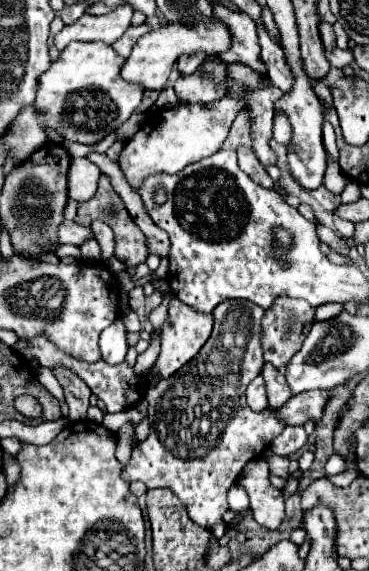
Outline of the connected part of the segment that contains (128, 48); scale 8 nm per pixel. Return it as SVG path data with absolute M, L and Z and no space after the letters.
M144 22L144 24L140 24L140 26L130 26L130 28L124 32L124 36L112 44L112 48L114 48L120 56L128 58L130 52L132 52L132 48L134 48L134 44L136 44L136 40L138 40L142 34L150 32L150 30L152 30L152 26L150 26L148 22Z

